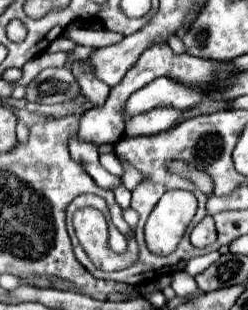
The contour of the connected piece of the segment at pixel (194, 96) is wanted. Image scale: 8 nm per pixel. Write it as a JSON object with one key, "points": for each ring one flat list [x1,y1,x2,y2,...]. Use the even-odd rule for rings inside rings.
{"points":[[159,77,155,81,151,81,149,85,145,85,143,89,135,91,123,109,123,117,125,121,129,121,135,115,147,113,155,107,173,107,173,109,189,109,193,105,197,105,201,99,207,99,205,93,193,89,193,87,185,87,179,85,173,79,167,77]]}

